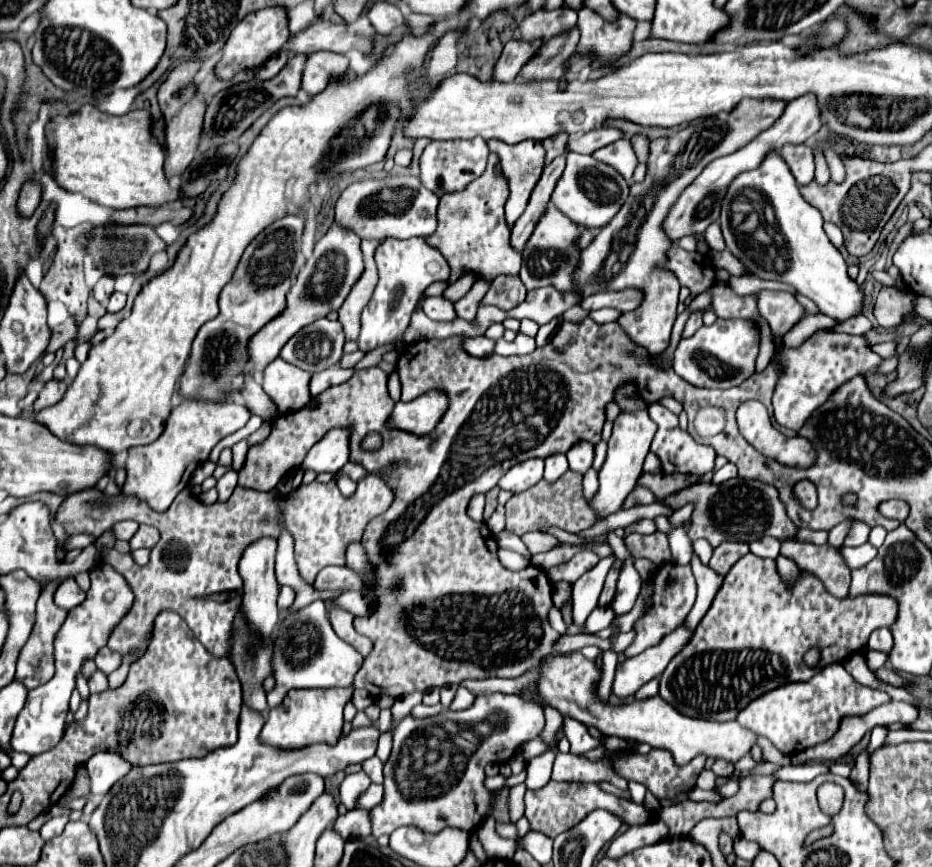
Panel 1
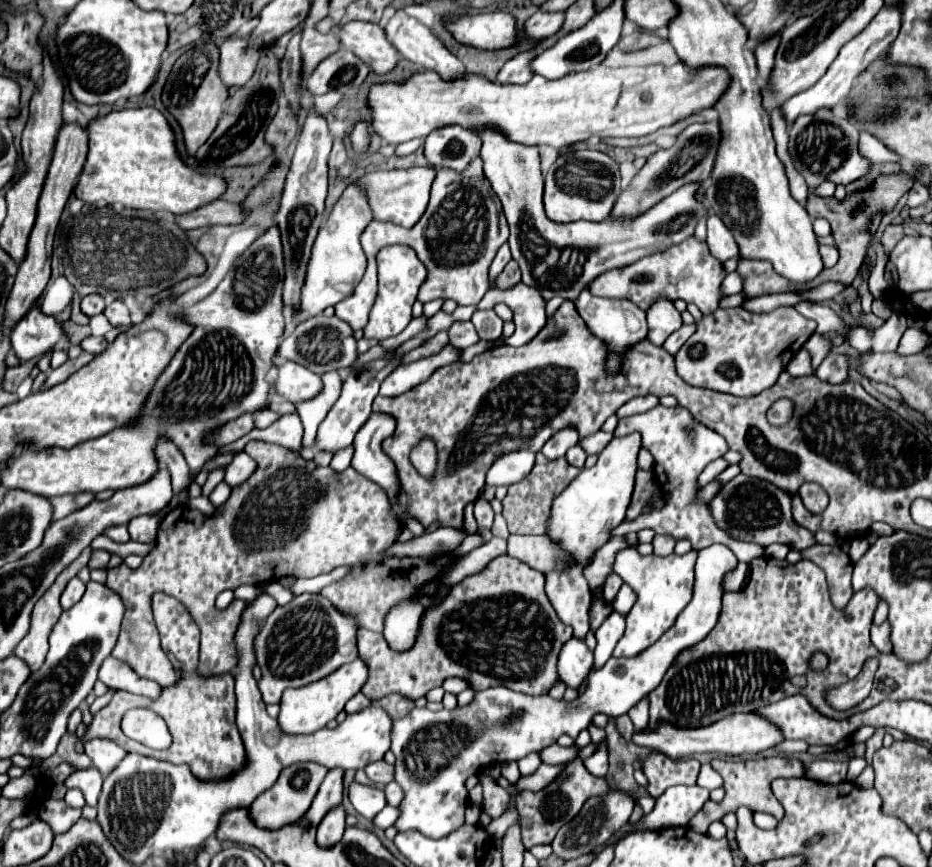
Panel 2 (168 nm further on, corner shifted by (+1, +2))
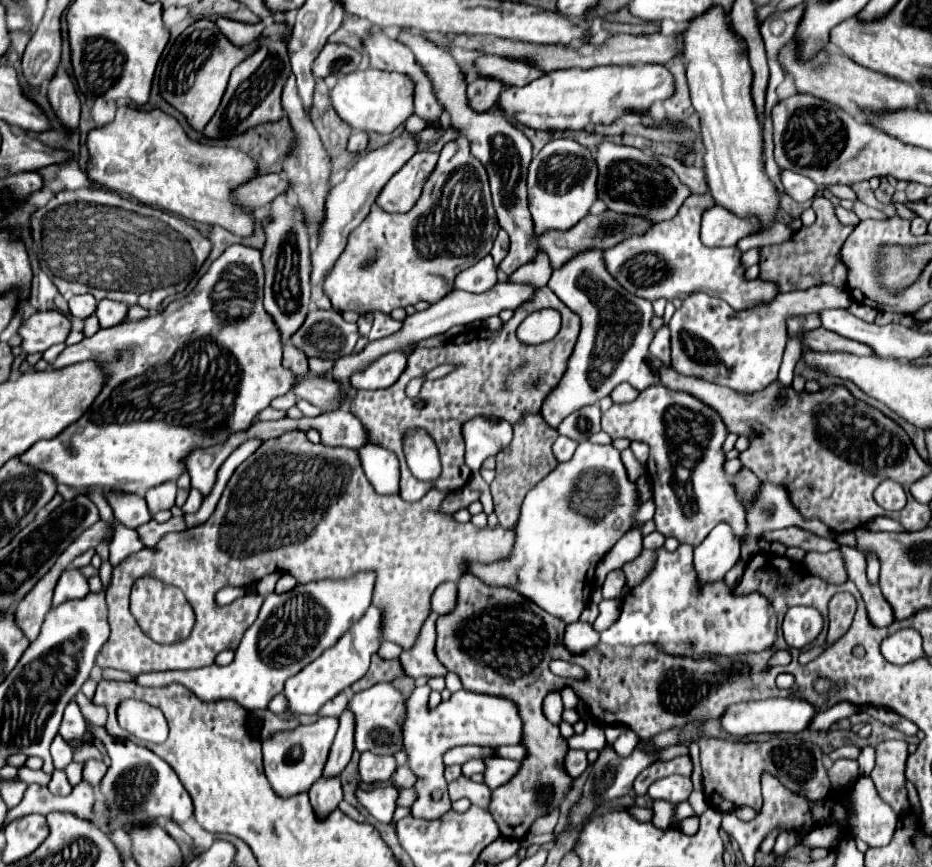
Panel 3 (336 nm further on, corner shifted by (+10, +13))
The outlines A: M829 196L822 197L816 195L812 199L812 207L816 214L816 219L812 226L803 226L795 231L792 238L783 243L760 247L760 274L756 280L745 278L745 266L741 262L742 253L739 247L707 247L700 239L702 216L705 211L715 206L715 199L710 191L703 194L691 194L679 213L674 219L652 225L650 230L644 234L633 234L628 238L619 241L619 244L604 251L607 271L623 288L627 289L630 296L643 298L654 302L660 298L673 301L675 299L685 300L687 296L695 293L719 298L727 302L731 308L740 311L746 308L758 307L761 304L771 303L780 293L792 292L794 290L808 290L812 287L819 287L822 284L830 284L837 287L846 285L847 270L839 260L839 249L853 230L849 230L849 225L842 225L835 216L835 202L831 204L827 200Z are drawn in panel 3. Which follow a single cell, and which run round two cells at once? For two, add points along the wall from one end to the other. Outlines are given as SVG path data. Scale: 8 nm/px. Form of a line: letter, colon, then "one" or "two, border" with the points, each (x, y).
A: two, border (759, 277), (775, 281), (779, 286), (780, 292)

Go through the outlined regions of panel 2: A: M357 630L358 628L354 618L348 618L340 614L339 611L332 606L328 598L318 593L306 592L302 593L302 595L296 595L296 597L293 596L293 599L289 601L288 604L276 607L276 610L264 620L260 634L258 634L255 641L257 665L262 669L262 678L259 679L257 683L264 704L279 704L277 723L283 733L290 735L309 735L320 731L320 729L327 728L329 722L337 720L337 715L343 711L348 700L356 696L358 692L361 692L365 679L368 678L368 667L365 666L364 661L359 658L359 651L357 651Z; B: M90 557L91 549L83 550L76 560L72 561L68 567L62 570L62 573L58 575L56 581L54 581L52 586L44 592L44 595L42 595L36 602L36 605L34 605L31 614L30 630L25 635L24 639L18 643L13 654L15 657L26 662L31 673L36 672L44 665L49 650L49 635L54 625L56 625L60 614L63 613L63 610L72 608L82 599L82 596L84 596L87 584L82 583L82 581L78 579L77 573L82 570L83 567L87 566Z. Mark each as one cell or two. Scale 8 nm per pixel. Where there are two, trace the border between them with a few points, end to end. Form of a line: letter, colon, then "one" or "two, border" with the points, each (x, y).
A: two, border (358, 658), (347, 662), (323, 678), (303, 686), (289, 687), (281, 695), (279, 704)
B: two, border (76, 576), (61, 591), (59, 602), (62, 610)

